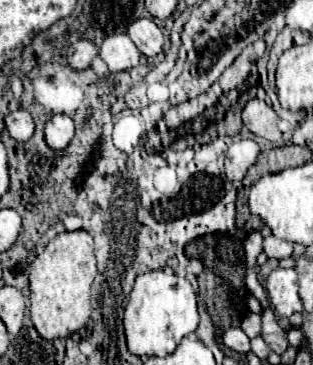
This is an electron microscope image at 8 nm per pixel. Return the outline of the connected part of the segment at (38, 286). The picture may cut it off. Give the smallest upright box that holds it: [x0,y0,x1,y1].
[29,230,97,340]

